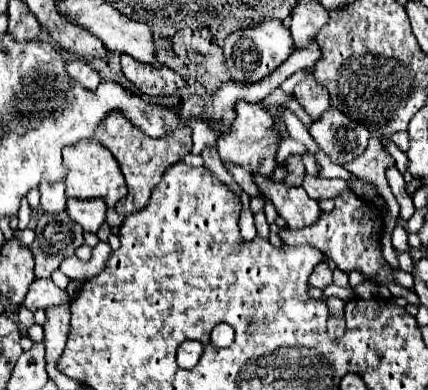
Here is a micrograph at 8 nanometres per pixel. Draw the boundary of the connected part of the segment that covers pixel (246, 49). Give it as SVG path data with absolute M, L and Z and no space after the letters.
M278 19L262 21L248 29L238 29L224 39L226 67L232 75L232 81L238 81L238 83L256 83L264 79L280 63L284 63L292 51L294 51L294 41L290 37L290 31Z

